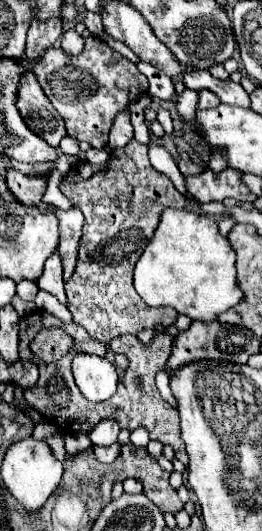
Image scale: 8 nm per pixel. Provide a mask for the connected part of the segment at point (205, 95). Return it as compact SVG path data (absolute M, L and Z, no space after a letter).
M201 90L199 92L199 104L197 104L197 108L215 108L219 104L221 104L221 100L213 92L209 92L209 90Z

